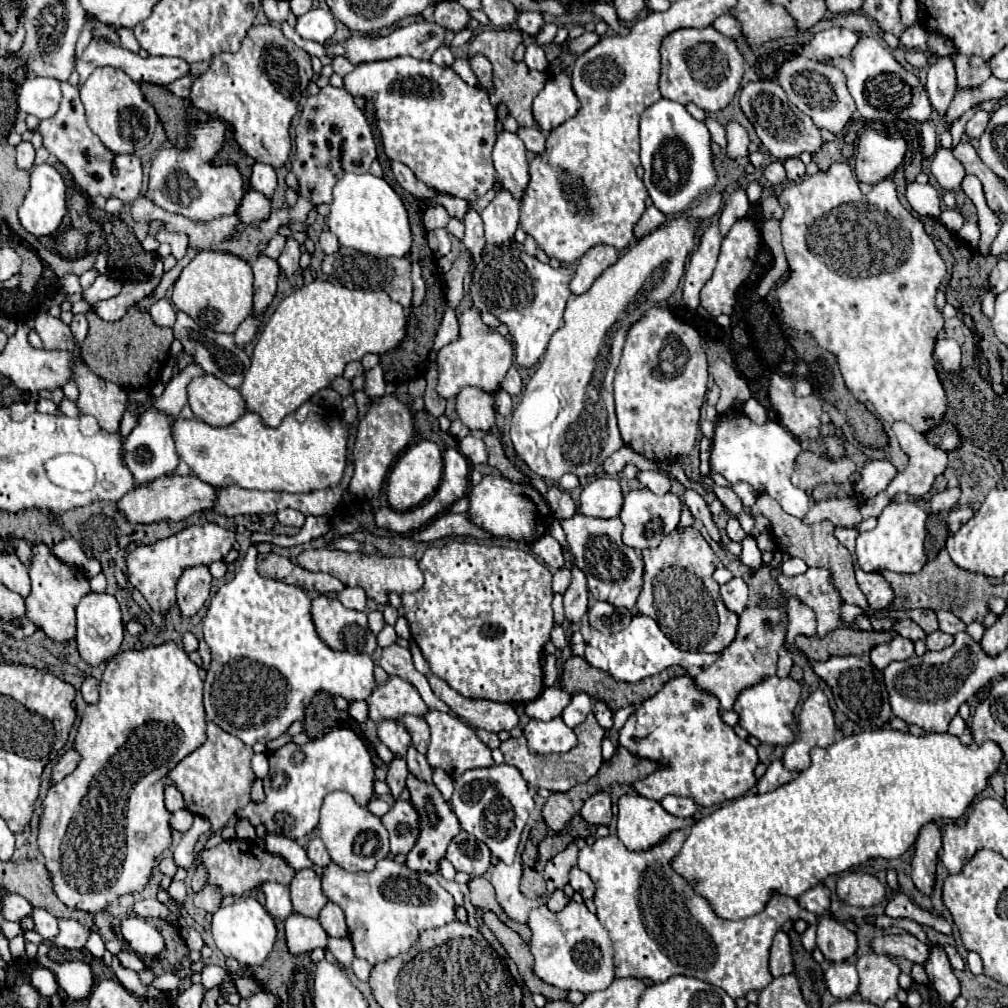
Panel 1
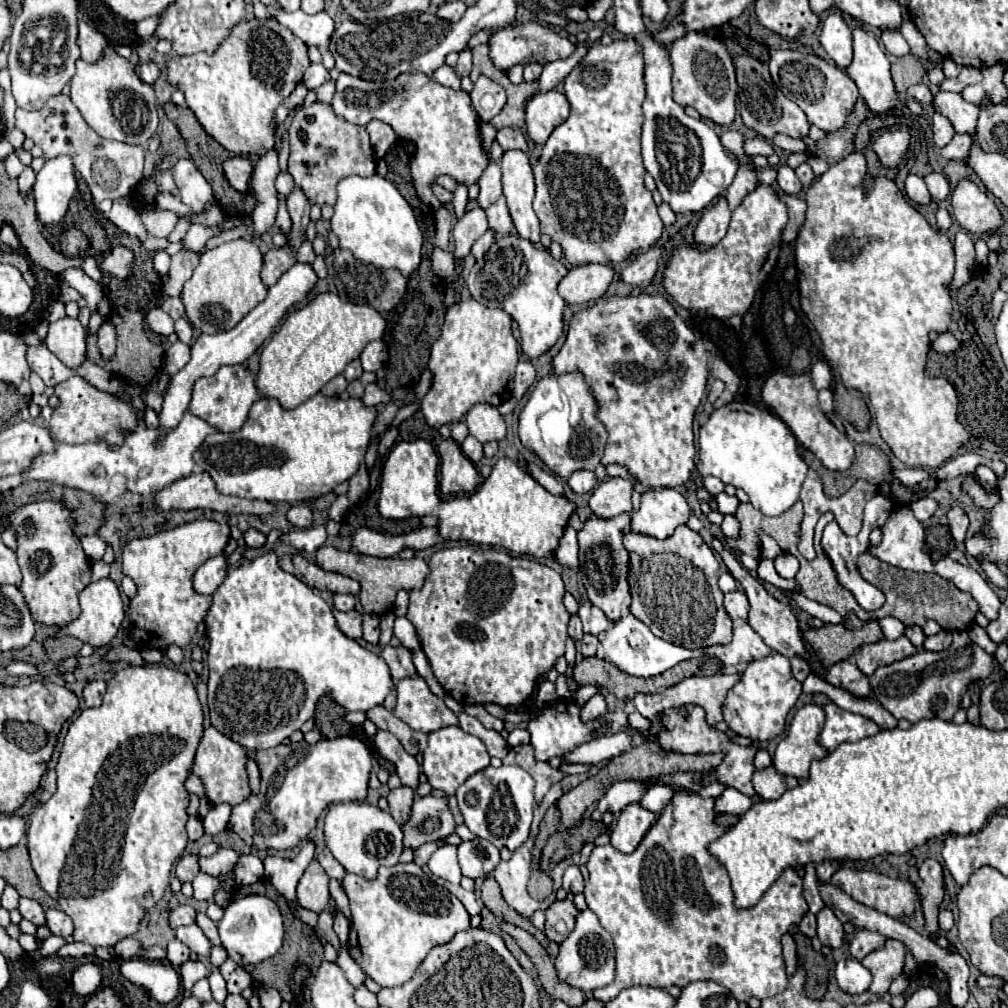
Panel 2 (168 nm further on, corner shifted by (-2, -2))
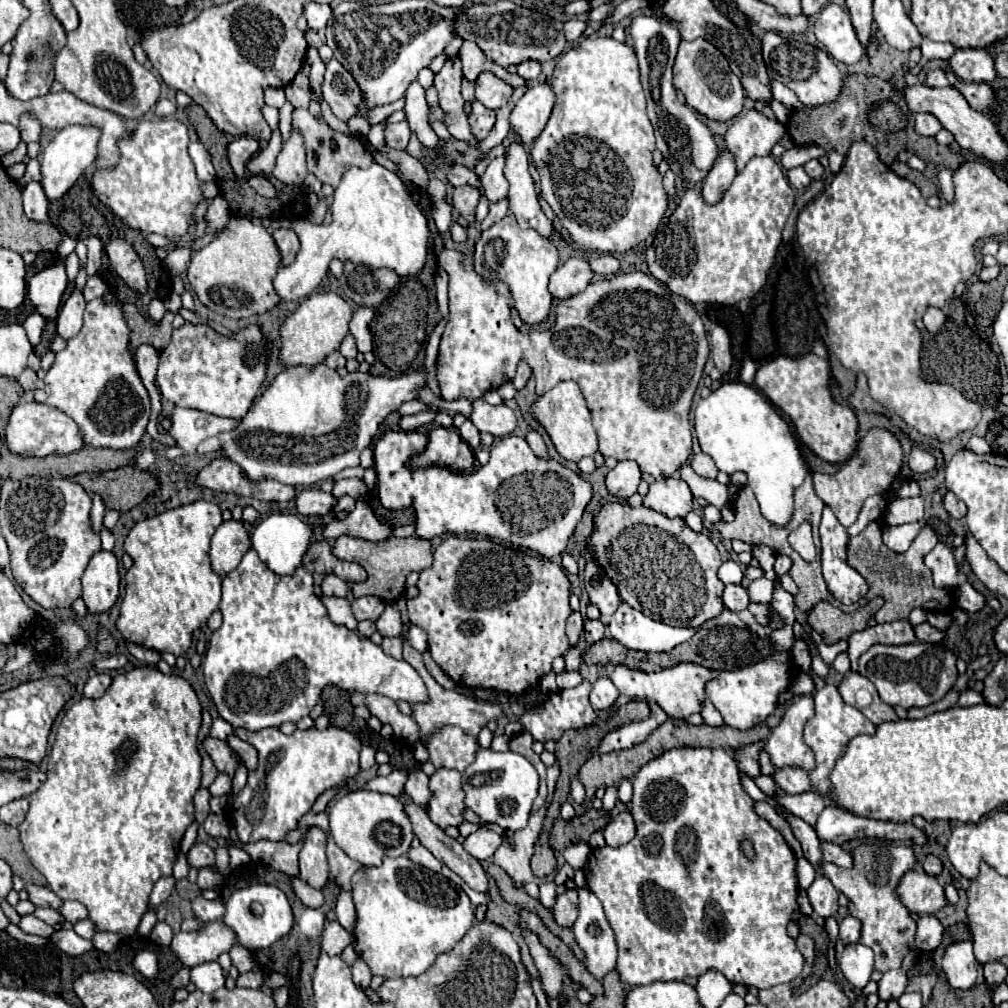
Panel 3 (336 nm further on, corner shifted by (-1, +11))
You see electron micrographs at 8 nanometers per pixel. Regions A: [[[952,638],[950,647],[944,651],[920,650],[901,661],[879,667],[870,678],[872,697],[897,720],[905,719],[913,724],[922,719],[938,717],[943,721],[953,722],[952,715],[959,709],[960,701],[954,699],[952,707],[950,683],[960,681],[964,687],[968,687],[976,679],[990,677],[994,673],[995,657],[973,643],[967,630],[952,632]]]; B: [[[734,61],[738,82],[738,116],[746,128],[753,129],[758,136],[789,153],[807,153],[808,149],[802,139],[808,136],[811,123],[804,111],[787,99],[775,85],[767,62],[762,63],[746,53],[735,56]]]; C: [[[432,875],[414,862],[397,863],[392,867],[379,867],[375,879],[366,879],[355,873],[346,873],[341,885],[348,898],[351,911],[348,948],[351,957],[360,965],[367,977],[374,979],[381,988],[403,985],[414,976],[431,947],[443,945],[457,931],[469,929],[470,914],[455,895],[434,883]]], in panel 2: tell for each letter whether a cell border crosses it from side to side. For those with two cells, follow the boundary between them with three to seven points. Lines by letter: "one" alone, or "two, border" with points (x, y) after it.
A: one
B: two, border (801, 139), (779, 132), (770, 141)
C: one

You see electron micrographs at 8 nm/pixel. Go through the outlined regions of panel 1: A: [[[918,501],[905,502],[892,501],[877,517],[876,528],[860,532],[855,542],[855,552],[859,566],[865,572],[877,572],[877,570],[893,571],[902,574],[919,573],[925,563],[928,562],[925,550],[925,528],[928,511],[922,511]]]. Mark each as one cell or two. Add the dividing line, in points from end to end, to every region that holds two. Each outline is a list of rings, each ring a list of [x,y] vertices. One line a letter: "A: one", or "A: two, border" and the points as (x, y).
A: one

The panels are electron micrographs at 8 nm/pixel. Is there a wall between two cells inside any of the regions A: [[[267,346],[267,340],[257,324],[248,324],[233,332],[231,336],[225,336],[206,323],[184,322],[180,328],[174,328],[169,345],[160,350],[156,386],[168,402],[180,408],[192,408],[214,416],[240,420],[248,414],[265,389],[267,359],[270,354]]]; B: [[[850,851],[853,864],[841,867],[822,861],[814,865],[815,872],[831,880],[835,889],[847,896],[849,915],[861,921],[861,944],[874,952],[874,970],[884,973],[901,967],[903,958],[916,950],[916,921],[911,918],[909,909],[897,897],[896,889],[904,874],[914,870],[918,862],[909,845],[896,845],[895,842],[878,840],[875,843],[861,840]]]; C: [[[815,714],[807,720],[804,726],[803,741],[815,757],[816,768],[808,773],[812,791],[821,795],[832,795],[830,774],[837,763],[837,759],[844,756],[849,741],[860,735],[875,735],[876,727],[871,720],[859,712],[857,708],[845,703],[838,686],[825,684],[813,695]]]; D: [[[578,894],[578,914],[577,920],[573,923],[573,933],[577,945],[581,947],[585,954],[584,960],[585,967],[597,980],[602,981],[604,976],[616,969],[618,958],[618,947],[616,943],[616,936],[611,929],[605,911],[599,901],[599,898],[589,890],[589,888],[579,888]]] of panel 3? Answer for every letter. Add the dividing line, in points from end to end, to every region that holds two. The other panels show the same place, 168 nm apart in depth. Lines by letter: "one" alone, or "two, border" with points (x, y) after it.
A: one
B: one
C: one
D: one

